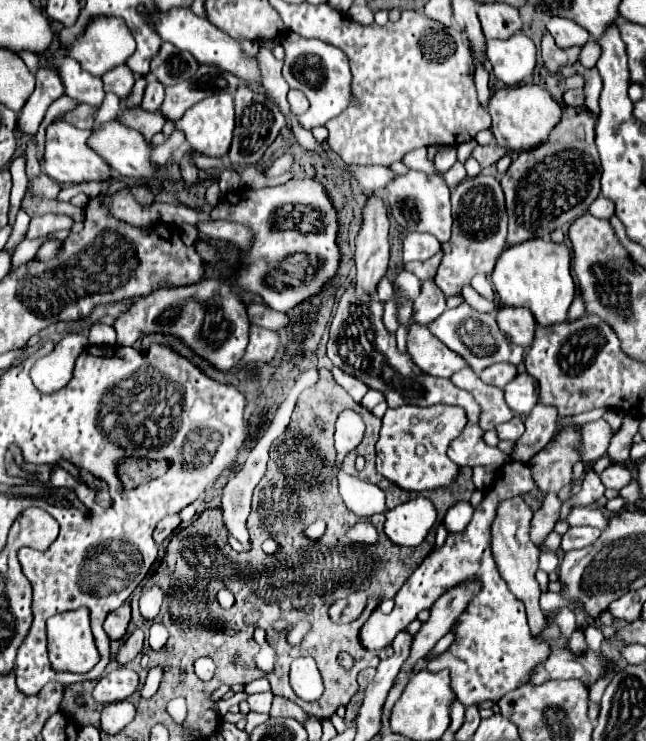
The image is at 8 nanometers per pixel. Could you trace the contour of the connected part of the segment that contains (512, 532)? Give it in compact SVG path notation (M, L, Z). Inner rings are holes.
M516 496L510 500L502 500L498 510L496 510L496 518L492 522L492 538L490 538L490 546L492 546L492 554L496 560L496 566L502 574L502 578L508 582L510 592L522 600L522 604L526 606L526 614L528 614L528 624L534 630L532 634L536 638L540 638L540 630L544 626L544 616L542 610L538 606L538 596L540 596L540 586L534 578L536 570L538 570L538 546L534 546L534 542L530 540L530 520L532 520L532 510L526 506L526 502Z

